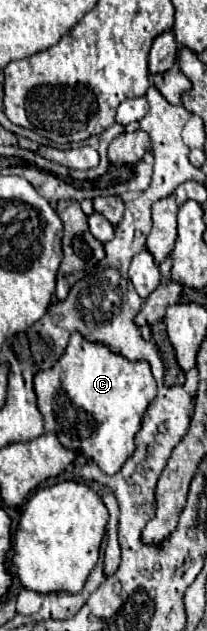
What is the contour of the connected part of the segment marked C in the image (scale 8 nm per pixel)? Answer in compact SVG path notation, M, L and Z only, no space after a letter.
M73 332L65 354L53 368L35 374L37 408L43 416L45 432L53 432L65 448L91 458L105 474L119 472L125 460L135 452L135 434L141 428L143 412L155 398L155 392L157 386L147 362L129 362L103 344L87 342L79 332Z

